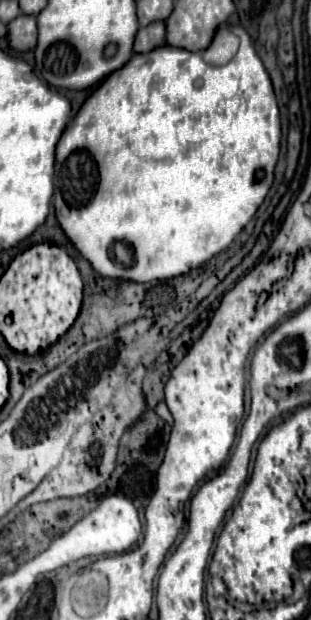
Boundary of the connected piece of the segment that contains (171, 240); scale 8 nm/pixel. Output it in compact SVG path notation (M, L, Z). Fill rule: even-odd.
M236 27L240 37L240 47L234 59L226 65L212 67L202 59L202 53L190 53L186 49L162 45L150 53L132 55L132 59L120 69L104 79L104 83L84 101L78 115L64 129L56 145L56 173L54 173L54 209L56 219L74 247L90 261L96 273L112 279L130 279L136 283L146 283L154 279L172 279L200 267L216 253L224 251L234 237L244 229L250 217L256 213L264 201L280 153L281 122L279 107L270 77L254 51L250 35Z

